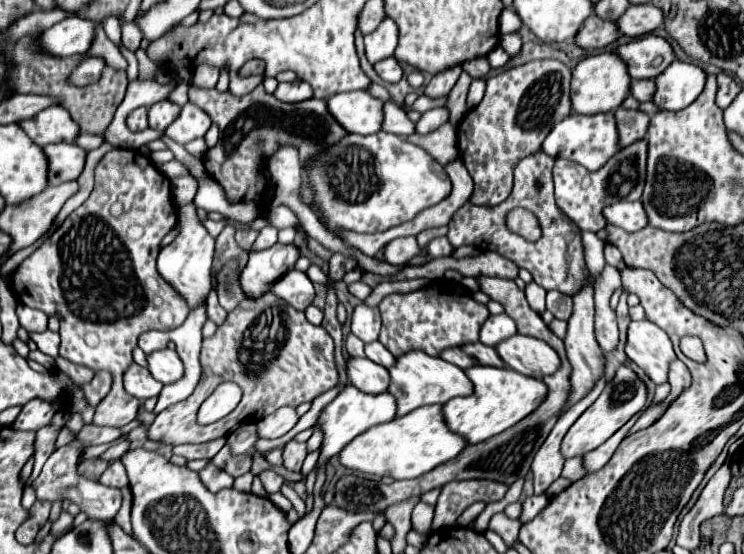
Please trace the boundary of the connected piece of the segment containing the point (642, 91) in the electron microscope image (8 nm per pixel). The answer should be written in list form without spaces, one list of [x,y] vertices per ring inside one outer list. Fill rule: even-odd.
[[[631,80],[629,94],[631,94],[635,100],[639,100],[639,102],[649,102],[653,92],[655,92],[653,80]]]

